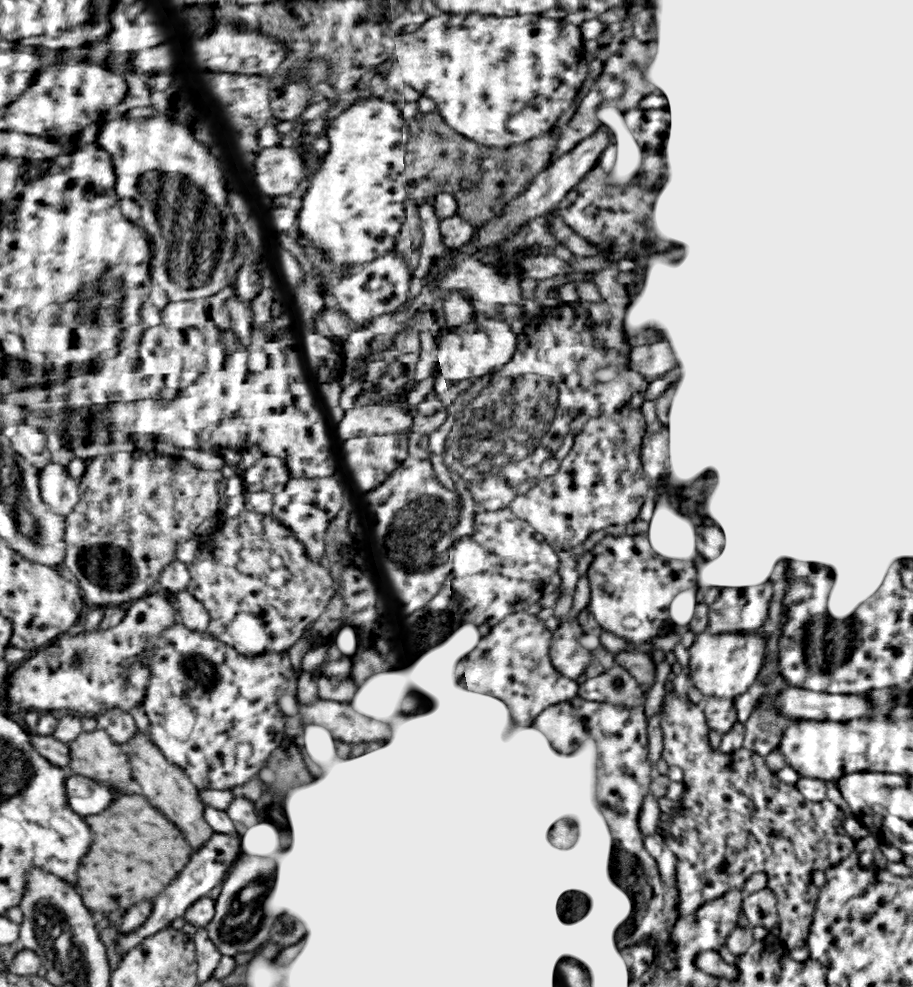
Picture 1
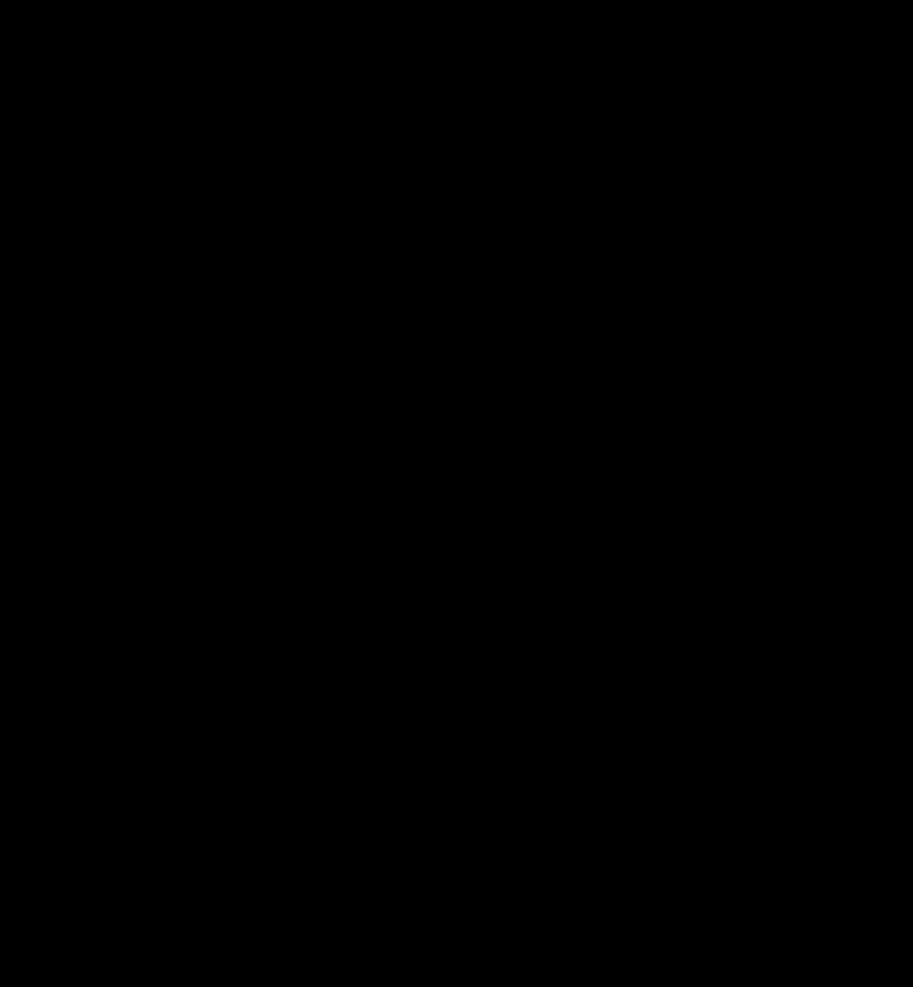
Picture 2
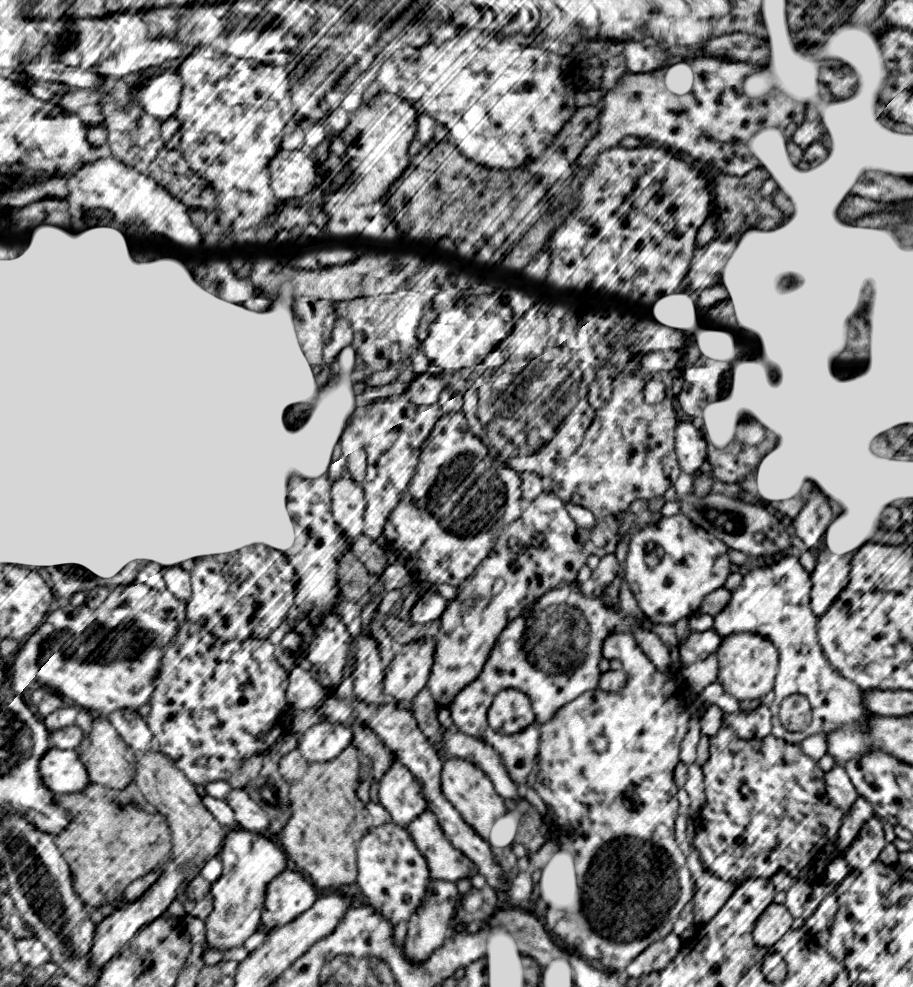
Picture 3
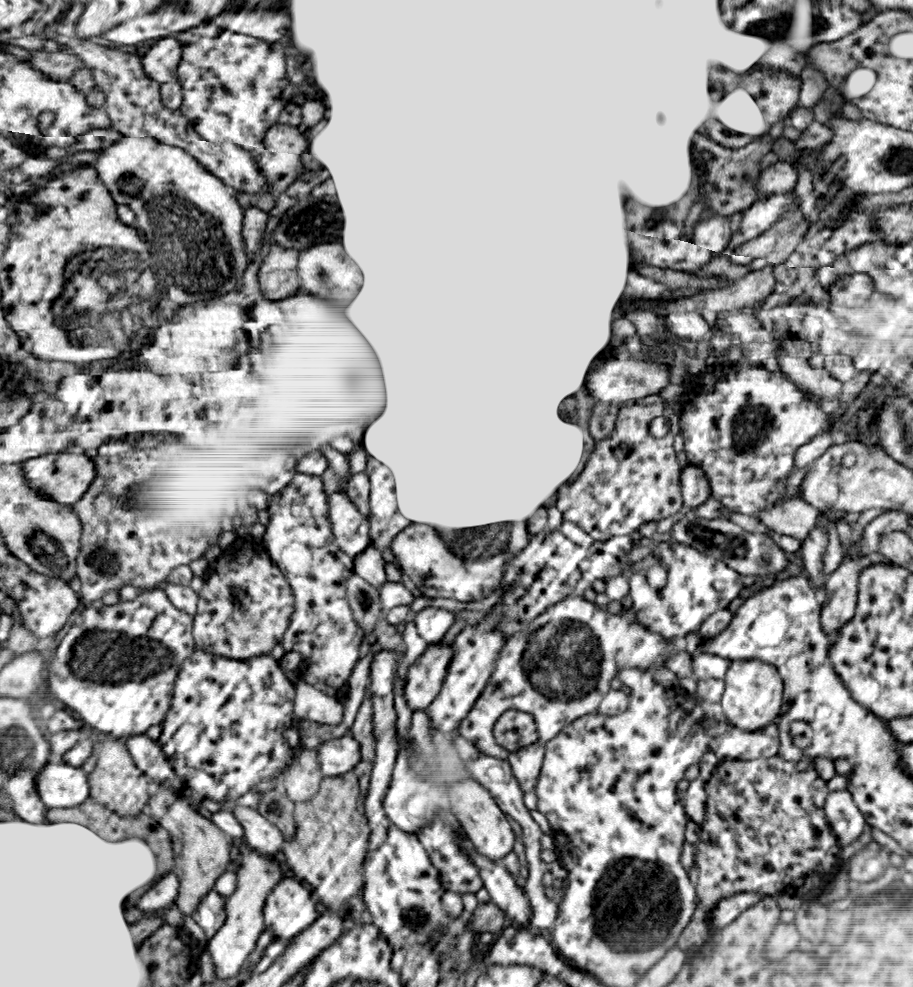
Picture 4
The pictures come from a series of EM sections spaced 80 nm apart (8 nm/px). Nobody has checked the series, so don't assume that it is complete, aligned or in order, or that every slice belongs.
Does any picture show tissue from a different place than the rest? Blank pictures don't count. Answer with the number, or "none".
none

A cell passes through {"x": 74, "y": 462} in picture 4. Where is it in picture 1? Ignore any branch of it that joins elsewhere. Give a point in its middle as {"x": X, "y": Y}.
{"x": 61, "y": 493}

